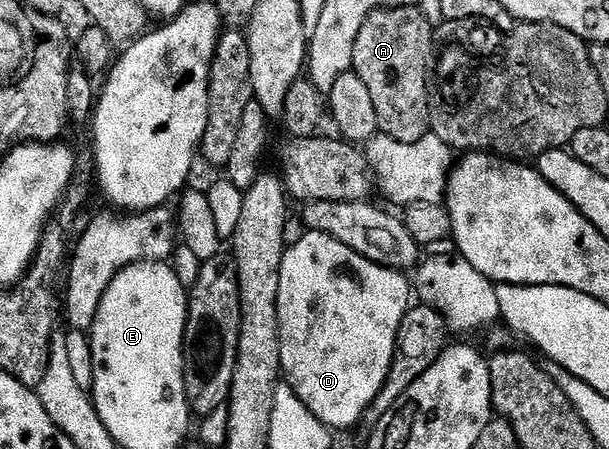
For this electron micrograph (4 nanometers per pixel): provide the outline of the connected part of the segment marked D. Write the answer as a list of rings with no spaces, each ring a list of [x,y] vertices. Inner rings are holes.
[[[314,230],[303,234],[304,236],[299,242],[294,242],[291,246],[289,243],[285,247],[284,253],[278,263],[276,285],[272,291],[274,316],[278,331],[278,364],[281,377],[284,379],[285,385],[290,387],[291,392],[311,410],[312,416],[318,418],[331,431],[337,432],[337,430],[344,430],[352,425],[361,416],[366,405],[381,390],[382,381],[385,380],[390,370],[392,358],[396,356],[398,328],[401,326],[402,318],[411,305],[412,286],[405,273],[391,270],[389,266],[381,266],[364,256],[360,256],[355,250],[348,248],[340,240],[336,240],[332,236]]]

